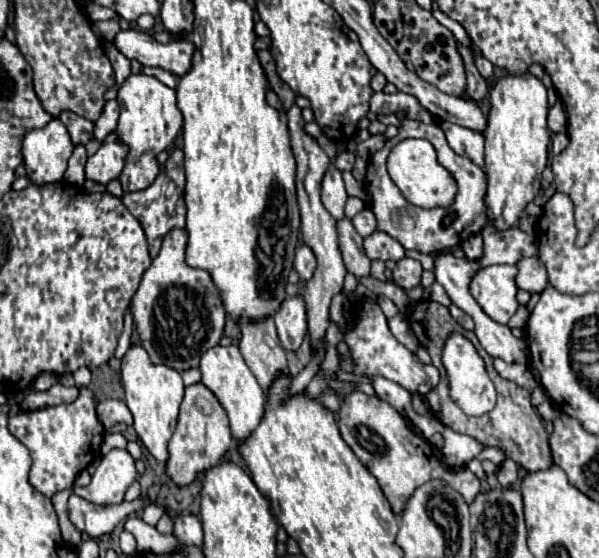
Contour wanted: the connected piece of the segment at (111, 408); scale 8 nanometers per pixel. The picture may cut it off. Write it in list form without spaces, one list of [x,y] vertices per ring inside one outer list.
[[[103,399],[97,401],[97,415],[105,427],[111,427],[113,423],[125,423],[131,425],[133,417],[125,401],[121,399]]]

